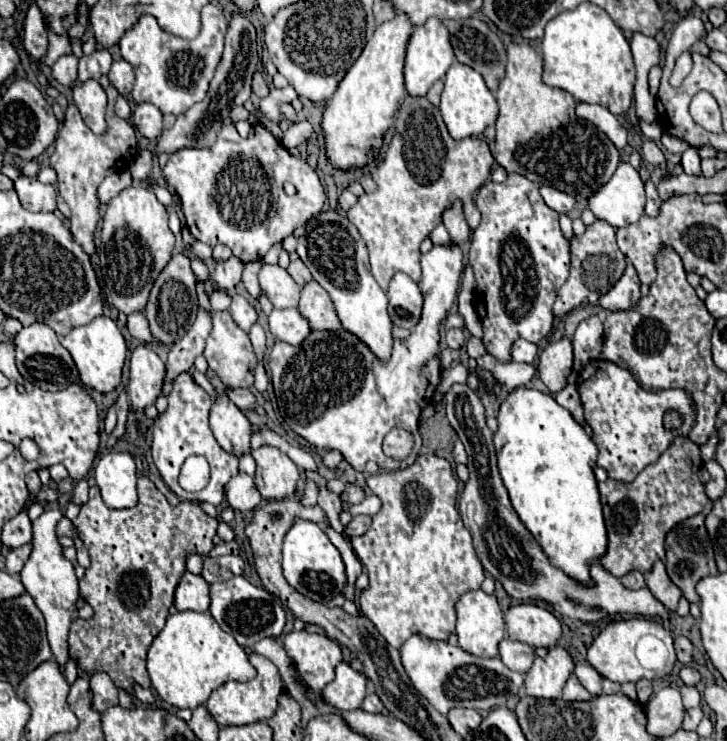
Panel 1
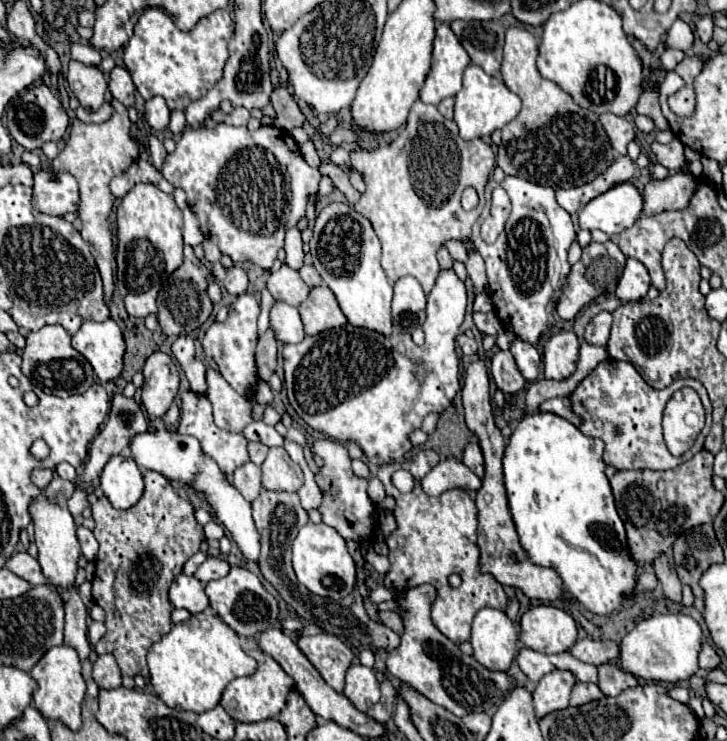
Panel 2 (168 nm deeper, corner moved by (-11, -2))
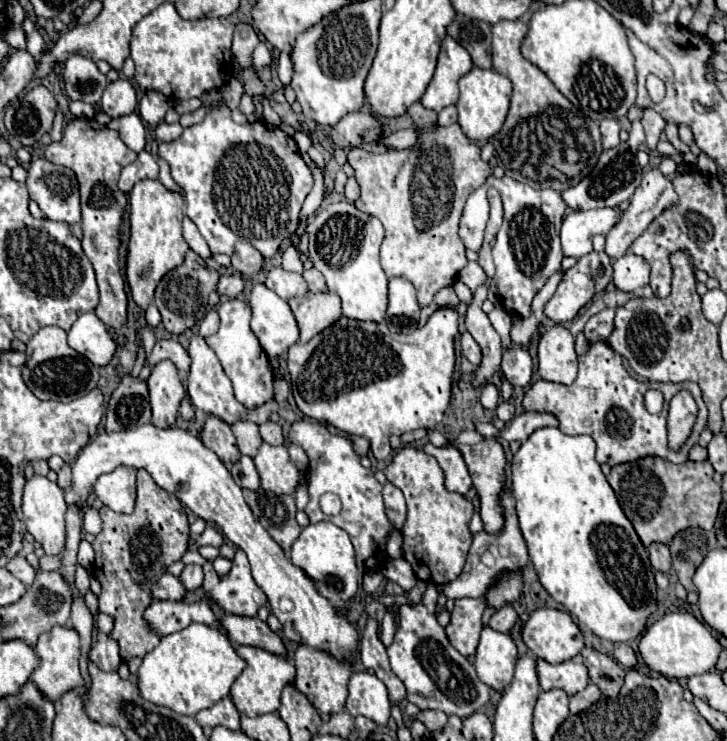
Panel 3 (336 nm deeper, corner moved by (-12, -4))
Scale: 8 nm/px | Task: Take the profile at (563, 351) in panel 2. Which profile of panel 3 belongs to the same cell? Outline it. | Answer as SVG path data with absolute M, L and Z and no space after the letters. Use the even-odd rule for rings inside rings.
M556 324L546 330L538 342L538 374L542 380L572 384L576 378L578 360L574 336L566 326Z

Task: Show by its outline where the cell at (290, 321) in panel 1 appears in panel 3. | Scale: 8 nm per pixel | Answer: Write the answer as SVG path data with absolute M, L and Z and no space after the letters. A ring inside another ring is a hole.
M254 284L248 304L252 310L250 326L268 356L280 358L298 342L298 324L288 302L266 288L266 284Z

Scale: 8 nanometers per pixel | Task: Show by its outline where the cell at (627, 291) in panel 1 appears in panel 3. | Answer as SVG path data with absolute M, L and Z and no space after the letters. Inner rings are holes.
M624 254L618 260L612 260L612 268L614 268L614 284L616 288L624 290L624 292L634 292L636 288L646 286L650 280L650 268L648 262L642 256L636 254Z

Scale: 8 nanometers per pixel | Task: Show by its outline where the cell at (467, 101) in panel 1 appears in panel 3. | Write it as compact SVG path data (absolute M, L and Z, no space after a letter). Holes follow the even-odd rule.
M472 68L466 76L460 78L460 98L456 102L458 108L458 124L462 126L464 134L476 142L488 142L504 124L504 118L508 114L508 104L510 104L510 94L512 94L512 82L502 76L496 70L482 70L482 68Z

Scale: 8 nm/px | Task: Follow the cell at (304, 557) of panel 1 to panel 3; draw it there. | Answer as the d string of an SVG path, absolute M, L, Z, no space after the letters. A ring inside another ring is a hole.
M318 522L308 524L302 528L300 536L292 544L290 552L292 564L302 568L316 584L318 592L328 598L334 606L342 606L344 602L352 600L358 592L358 568L356 568L356 554L348 534L334 526L332 522Z

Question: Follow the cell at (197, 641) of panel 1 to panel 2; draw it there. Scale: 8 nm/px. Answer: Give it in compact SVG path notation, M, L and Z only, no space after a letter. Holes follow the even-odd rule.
M207 612L175 624L169 634L151 646L147 662L157 696L171 708L191 710L197 714L217 706L231 680L251 676L257 670L257 662L243 652L239 636L217 614Z

